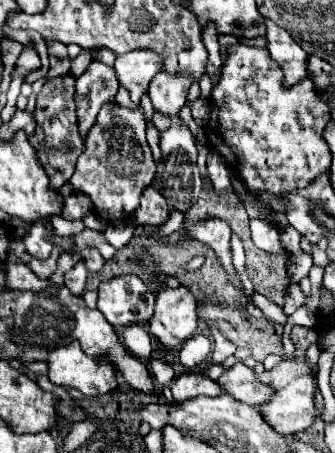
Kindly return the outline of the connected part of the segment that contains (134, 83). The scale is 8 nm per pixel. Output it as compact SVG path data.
M135 49L115 59L115 75L119 83L129 91L133 103L139 103L141 95L147 91L149 81L161 71L161 57L143 49Z

